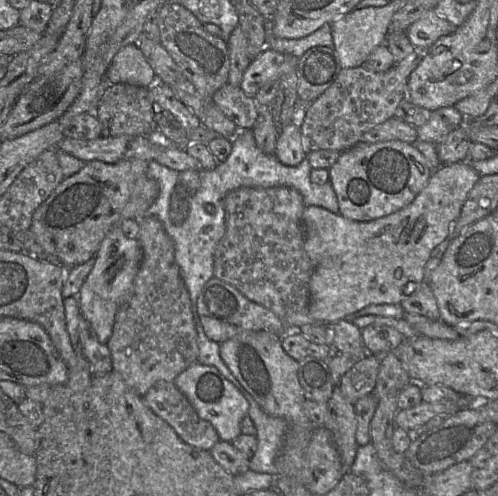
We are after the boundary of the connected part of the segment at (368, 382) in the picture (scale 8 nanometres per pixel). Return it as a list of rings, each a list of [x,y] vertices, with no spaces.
[[[369,353],[357,361],[346,372],[339,383],[340,390],[345,398],[354,405],[359,399],[373,393],[376,387],[380,362],[377,356]]]

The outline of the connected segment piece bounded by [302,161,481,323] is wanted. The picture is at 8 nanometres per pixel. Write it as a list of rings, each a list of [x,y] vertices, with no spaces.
[[[467,162],[441,165],[436,168],[426,186],[407,207],[372,221],[354,221],[325,208],[308,206],[302,216],[305,230],[304,249],[314,264],[310,279],[311,317],[321,323],[336,323],[369,305],[400,304],[411,294],[411,287],[425,282],[424,268],[432,250],[443,242],[451,224],[459,218],[463,204],[480,174]]]

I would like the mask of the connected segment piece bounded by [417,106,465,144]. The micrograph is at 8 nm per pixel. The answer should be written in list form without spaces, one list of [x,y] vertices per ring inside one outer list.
[[[455,106],[432,111],[427,123],[417,128],[417,139],[437,144],[447,134],[460,126],[465,118]]]

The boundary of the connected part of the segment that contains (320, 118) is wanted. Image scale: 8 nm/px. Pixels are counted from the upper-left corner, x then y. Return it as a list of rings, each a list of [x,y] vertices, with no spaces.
[[[415,49],[386,72],[373,72],[363,66],[342,68],[334,83],[307,106],[300,126],[304,149],[344,152],[357,145],[361,137],[395,116],[399,104],[407,99],[407,82],[426,50]]]

